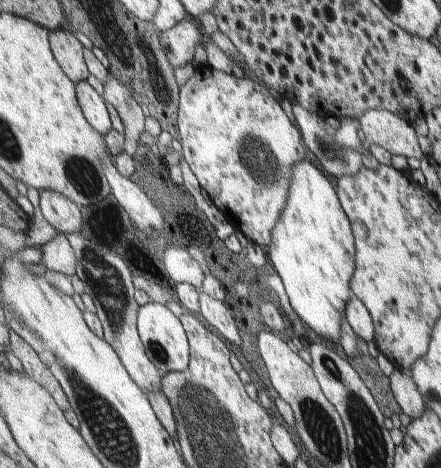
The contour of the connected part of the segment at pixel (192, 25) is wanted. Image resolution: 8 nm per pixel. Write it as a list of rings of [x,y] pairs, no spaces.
[[[194,18],[178,23],[173,29],[162,30],[159,33],[162,47],[170,59],[171,67],[179,68],[194,60],[196,45],[202,41],[203,33],[198,29],[198,21]]]

